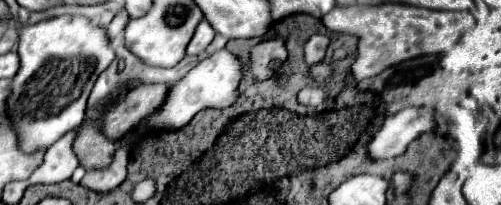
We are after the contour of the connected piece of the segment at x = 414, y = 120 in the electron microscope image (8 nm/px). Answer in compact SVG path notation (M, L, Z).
M404 108L386 118L384 126L376 132L376 138L372 138L372 146L368 150L372 158L400 156L414 138L434 130L434 126L436 114L430 108Z

